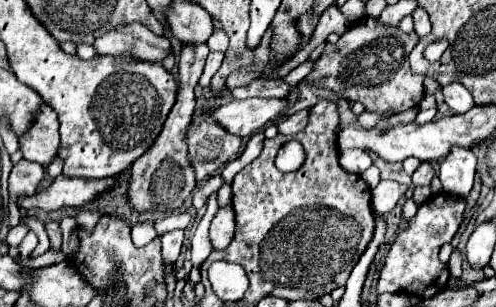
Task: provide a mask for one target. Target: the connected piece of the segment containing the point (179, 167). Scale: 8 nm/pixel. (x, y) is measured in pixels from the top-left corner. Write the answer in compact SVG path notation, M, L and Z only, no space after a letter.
M185 43L179 55L179 91L177 91L177 101L167 115L167 121L163 125L163 131L155 139L155 143L133 163L131 167L131 185L129 185L129 203L137 213L145 213L149 209L157 211L161 209L159 205L165 205L165 211L173 211L183 205L185 197L195 189L195 171L187 153L187 127L191 123L191 115L195 109L195 95L193 89L203 73L205 59L209 55L207 43Z

